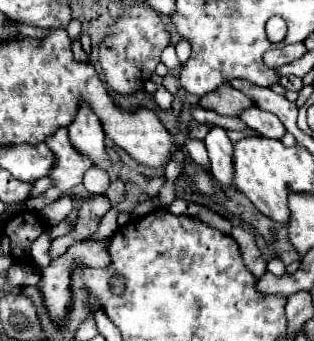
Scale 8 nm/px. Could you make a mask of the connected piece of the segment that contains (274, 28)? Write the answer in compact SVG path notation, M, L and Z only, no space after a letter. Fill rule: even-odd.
M279 16L271 17L266 23L266 33L271 42L282 41L282 18Z

